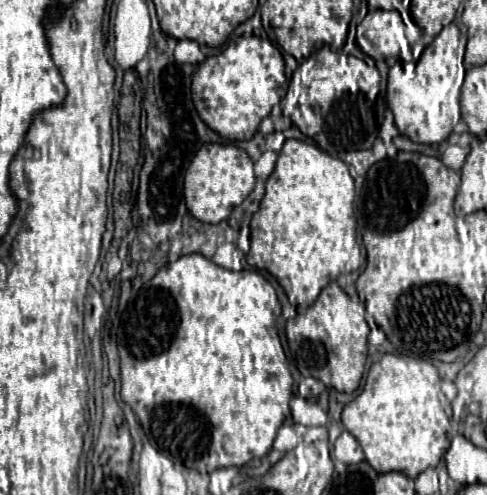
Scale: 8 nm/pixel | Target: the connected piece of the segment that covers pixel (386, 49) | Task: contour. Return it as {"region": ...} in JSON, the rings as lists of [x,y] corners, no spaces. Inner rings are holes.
{"region":[[[397,10],[369,12],[357,27],[356,42],[365,54],[376,61],[390,56],[398,57],[403,62],[417,61],[425,48],[421,29],[412,19],[410,12],[405,12],[402,16]]]}

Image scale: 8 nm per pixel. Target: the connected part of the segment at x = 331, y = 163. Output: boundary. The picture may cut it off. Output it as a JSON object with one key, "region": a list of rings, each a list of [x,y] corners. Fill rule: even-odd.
{"region":[[[288,139],[278,155],[276,167],[266,181],[266,193],[260,209],[250,223],[250,250],[248,263],[272,273],[288,293],[292,305],[312,305],[318,293],[342,273],[352,273],[363,265],[362,246],[357,240],[354,219],[354,179],[348,165],[338,157],[320,151],[315,144],[299,139]]]}

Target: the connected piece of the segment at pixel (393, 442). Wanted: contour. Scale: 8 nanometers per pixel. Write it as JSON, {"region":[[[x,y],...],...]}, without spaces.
{"region":[[[404,354],[382,355],[382,359],[376,361],[368,371],[362,395],[358,395],[354,401],[350,401],[344,407],[342,423],[358,439],[358,443],[364,449],[366,461],[378,473],[388,473],[396,469],[400,473],[408,473],[408,477],[416,477],[428,467],[436,467],[444,457],[444,453],[448,451],[452,437],[450,418],[453,414],[450,404],[456,397],[455,380],[444,381],[438,363],[434,363],[432,359],[426,361]]]}

